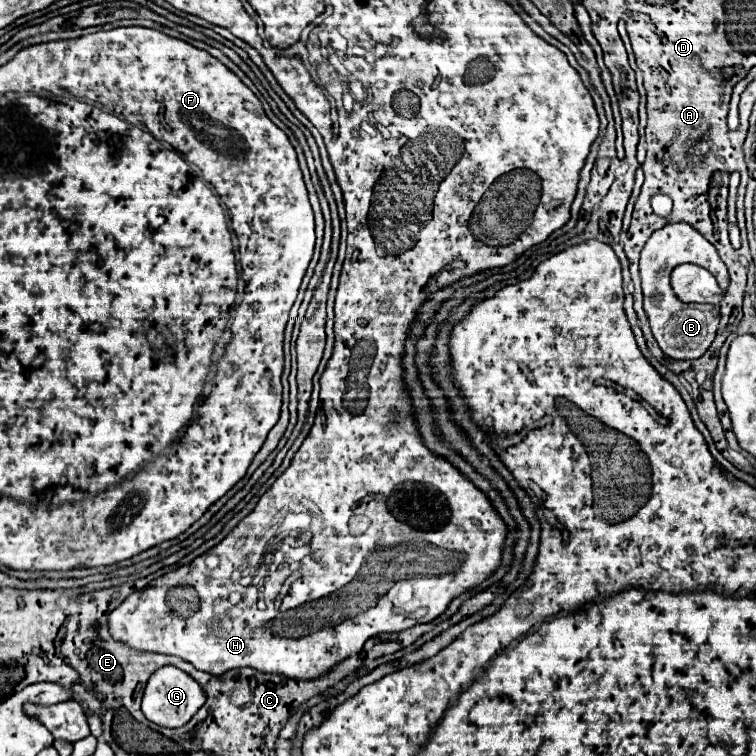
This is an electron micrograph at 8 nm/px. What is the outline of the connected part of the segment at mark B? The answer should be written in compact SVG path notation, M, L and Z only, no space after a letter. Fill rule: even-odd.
M668 224L656 230L646 242L640 256L640 274L642 274L642 290L644 290L644 312L648 314L652 336L656 338L662 352L674 360L694 360L700 358L716 338L720 308L712 304L684 304L676 298L670 286L672 268L682 262L694 262L708 272L712 272L722 290L728 288L728 270L720 260L716 248L690 224Z

